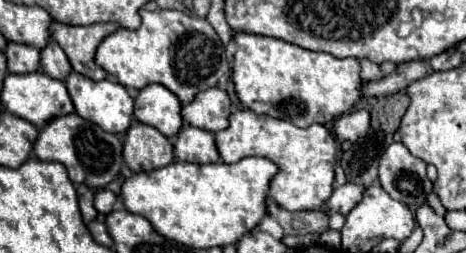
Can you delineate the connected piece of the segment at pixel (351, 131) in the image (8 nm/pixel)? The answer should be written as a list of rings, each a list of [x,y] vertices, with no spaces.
[[[357,109],[347,115],[341,115],[335,121],[335,137],[339,141],[357,141],[369,133],[369,111]]]

